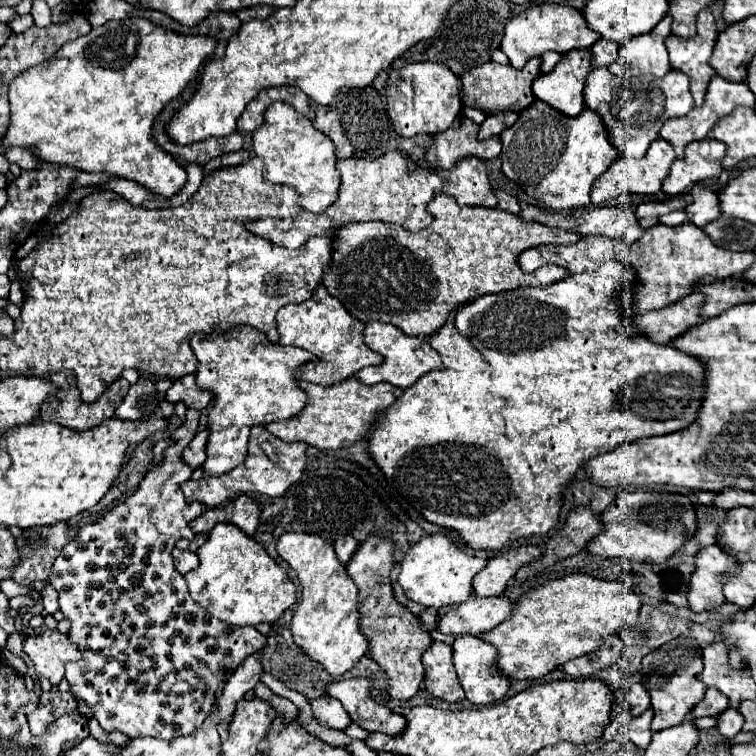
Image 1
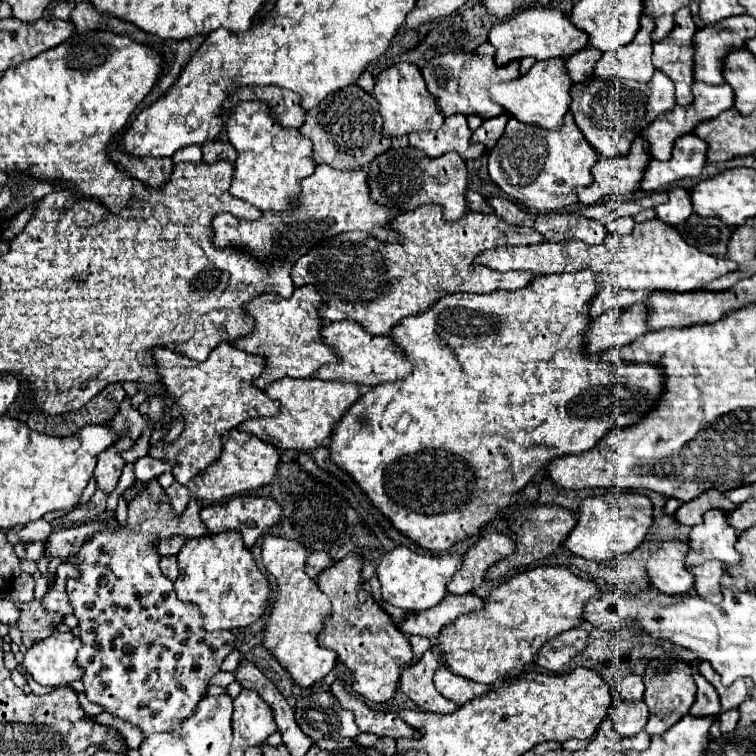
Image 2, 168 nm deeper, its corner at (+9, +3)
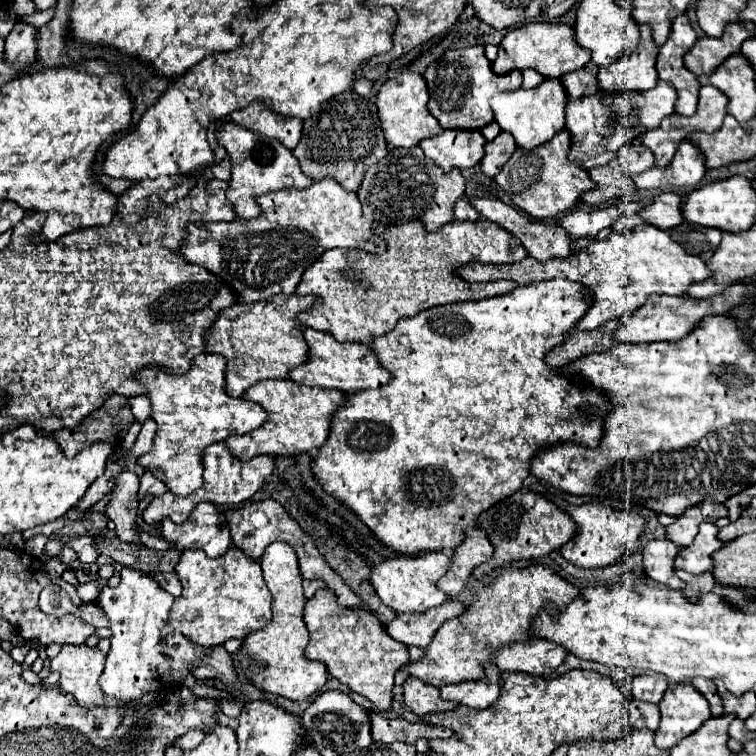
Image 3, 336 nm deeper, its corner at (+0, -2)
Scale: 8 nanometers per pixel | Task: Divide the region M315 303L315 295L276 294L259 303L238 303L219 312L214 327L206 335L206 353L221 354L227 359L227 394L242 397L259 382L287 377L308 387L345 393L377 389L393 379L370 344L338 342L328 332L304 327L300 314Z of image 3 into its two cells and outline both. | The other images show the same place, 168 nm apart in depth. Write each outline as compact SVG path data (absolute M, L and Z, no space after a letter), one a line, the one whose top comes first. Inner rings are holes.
M276 294L259 303L238 303L219 312L214 327L206 335L206 353L221 354L227 359L227 394L242 397L259 382L287 379L293 369L307 362L309 351L300 314L315 303L315 295Z
M304 327L304 338L307 341L309 359L305 364L297 366L289 373L288 378L298 384L308 387L320 387L341 390L341 392L356 392L360 390L377 389L388 384L393 375L383 368L370 344L360 342L338 342L328 332Z

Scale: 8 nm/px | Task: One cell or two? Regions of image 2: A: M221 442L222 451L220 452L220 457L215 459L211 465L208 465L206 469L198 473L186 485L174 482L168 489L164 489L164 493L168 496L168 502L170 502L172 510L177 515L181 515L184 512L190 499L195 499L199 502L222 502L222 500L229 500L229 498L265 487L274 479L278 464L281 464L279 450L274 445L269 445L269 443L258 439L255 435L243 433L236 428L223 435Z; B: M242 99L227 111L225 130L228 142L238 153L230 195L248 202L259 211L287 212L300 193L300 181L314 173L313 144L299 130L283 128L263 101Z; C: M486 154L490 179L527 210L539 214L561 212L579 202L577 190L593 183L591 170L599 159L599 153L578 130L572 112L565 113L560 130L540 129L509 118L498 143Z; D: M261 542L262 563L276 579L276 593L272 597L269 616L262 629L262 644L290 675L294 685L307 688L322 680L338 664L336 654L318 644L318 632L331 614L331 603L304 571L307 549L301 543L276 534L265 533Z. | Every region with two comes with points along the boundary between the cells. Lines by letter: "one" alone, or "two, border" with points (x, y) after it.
A: one
B: one
C: one
D: one

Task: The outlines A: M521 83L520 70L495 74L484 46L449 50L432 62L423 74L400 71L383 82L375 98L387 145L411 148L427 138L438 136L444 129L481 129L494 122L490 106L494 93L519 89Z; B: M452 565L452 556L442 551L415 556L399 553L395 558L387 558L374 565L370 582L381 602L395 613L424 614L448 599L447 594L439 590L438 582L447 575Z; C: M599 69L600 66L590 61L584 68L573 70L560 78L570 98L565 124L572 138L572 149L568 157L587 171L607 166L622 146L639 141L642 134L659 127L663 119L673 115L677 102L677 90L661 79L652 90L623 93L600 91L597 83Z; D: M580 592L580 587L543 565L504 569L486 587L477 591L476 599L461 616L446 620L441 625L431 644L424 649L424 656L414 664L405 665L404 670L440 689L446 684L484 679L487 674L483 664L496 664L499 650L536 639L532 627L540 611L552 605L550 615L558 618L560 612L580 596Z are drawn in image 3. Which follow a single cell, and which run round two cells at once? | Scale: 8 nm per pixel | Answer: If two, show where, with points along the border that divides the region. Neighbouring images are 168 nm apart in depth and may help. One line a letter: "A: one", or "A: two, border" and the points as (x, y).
A: two, border (422, 74), (429, 97), (427, 102), (428, 110), (443, 129)
B: one
C: two, border (599, 91), (597, 90), (591, 95), (570, 99)
D: one

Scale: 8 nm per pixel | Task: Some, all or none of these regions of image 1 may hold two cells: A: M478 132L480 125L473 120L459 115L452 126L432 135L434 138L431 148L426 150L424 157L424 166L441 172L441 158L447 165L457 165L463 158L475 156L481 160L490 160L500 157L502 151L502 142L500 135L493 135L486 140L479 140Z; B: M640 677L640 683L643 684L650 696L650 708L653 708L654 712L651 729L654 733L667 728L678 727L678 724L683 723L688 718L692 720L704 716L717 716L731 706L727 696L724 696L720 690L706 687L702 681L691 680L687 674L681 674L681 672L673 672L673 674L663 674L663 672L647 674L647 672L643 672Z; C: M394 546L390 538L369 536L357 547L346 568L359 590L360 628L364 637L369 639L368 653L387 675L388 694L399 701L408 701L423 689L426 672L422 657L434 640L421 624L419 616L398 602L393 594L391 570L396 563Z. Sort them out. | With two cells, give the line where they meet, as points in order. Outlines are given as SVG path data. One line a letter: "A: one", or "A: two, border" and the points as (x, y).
A: one
B: two, border (706, 687), (702, 698), (690, 710), (689, 717)
C: one

